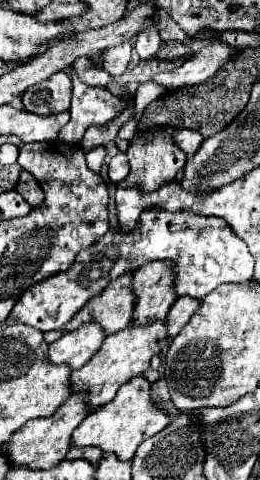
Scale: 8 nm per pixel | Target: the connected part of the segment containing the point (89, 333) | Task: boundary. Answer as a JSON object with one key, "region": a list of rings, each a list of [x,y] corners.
{"region":[[[83,324],[83,328],[67,332],[57,342],[49,344],[49,362],[67,364],[71,370],[77,370],[91,360],[103,340],[105,336],[99,332],[99,324]]]}

